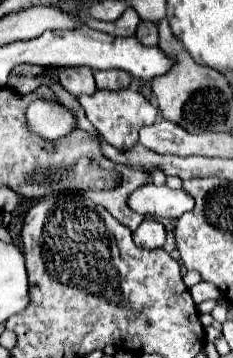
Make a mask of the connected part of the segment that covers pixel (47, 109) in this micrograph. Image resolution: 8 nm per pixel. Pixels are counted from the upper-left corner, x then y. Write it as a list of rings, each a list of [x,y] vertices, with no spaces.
[[[36,100],[28,108],[28,126],[46,140],[58,140],[74,128],[72,112],[56,102]]]

